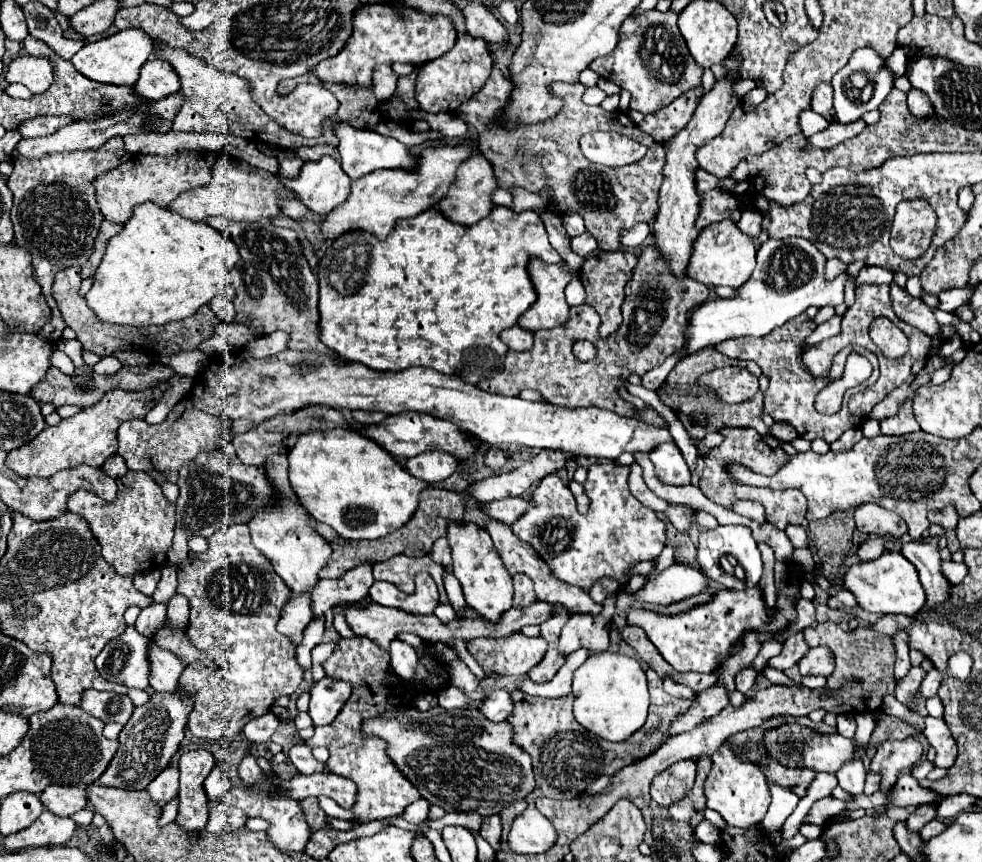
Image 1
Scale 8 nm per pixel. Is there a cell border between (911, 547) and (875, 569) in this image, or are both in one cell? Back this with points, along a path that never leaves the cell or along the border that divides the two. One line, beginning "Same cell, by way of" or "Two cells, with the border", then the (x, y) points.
Two cells, with the border (901, 552), (904, 558), (907, 558), (916, 566), (918, 576), (926, 591), (927, 600), (925, 601), (923, 612)

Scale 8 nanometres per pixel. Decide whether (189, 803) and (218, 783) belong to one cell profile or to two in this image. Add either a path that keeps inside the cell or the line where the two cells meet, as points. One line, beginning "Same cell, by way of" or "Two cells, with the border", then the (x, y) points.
Two cells, with the border (211, 803), (208, 800), (206, 790), (204, 790), (204, 782), (215, 766)

